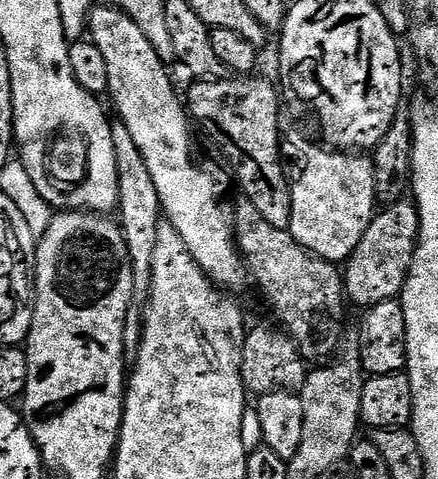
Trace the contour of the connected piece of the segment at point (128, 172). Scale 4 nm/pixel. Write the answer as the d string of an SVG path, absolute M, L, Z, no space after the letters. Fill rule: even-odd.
M118 119L112 120L111 134L113 135L113 151L117 159L117 179L119 180L119 204L117 206L119 218L117 221L127 244L131 270L135 273L136 294L147 295L151 291L151 268L157 251L157 235L161 224L157 187L153 187L149 167L145 167L145 159L141 159L141 151L137 143L133 143L133 135L129 135L125 123Z

